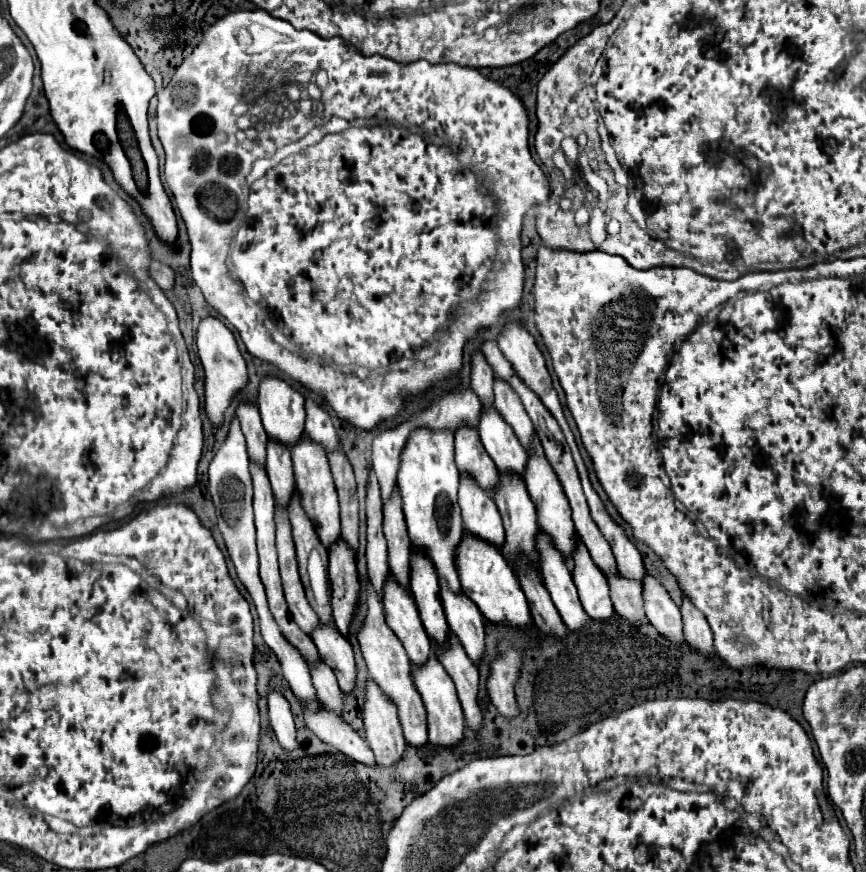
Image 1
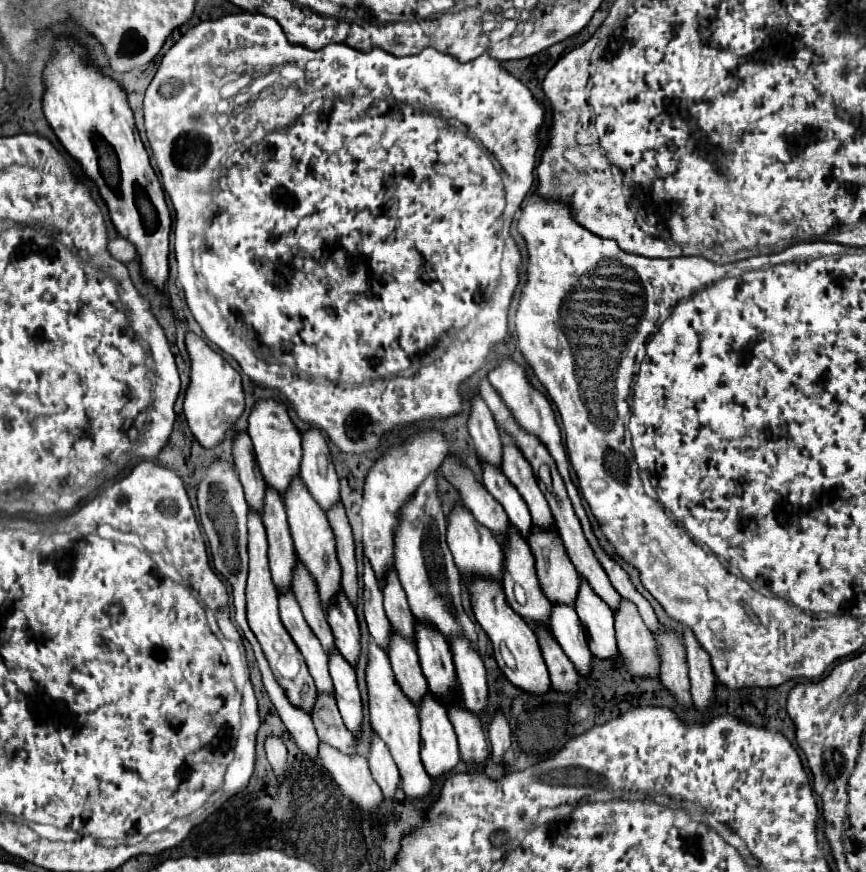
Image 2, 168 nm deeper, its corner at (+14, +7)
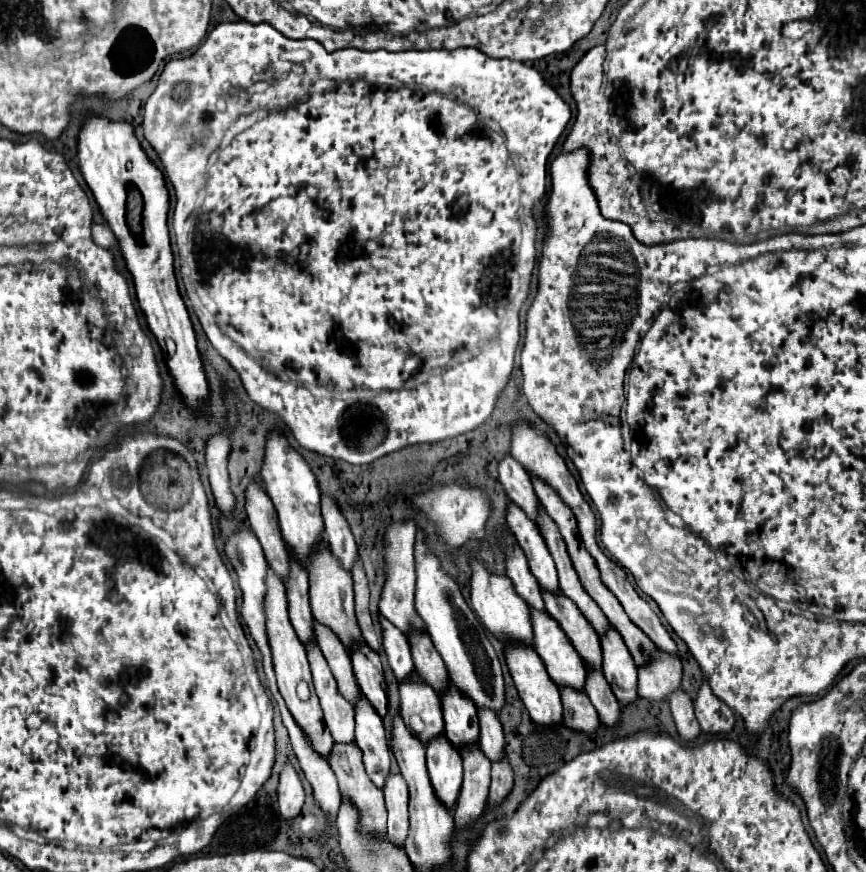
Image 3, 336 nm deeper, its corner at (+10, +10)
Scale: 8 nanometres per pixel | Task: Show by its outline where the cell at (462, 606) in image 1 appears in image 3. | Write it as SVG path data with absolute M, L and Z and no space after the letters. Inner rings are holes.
M478 710L478 718L480 718L480 750L486 754L486 758L490 758L490 762L498 762L498 758L506 756L502 724L492 710Z

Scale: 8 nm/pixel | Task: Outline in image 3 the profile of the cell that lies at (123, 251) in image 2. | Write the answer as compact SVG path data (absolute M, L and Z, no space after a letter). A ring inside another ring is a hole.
M92 224L92 238L102 248L110 248L110 246L118 244L116 236L112 234L112 230L106 224Z

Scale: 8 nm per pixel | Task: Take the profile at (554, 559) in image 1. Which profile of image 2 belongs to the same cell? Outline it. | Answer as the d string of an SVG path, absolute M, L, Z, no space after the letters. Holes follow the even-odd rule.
M552 605L550 611L550 629L556 641L562 645L568 659L576 665L578 673L590 673L592 653L588 649L588 639L584 633L584 625L578 621L574 607L568 605Z

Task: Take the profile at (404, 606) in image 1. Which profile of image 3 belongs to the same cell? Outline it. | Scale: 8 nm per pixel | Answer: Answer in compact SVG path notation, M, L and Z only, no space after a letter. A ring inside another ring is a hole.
M418 674L400 682L400 712L406 726L410 726L410 716L418 716L424 722L426 730L420 734L422 744L444 734L442 700L430 686L420 680Z

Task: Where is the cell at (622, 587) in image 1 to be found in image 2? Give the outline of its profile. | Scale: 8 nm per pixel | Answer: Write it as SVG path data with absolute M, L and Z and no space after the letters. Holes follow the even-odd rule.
M622 599L622 605L618 605L618 613L614 613L614 619L618 649L626 659L628 671L632 675L658 675L660 661L656 655L654 639L646 629L642 617L638 617L634 605Z

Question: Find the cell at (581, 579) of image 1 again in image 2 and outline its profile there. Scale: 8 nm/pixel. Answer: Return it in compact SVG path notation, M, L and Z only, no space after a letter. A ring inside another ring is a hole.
M582 577L574 609L586 629L590 651L602 659L614 659L618 655L614 637L614 613L608 605L602 605L600 597L594 597L594 593L586 589L586 581L582 581Z

